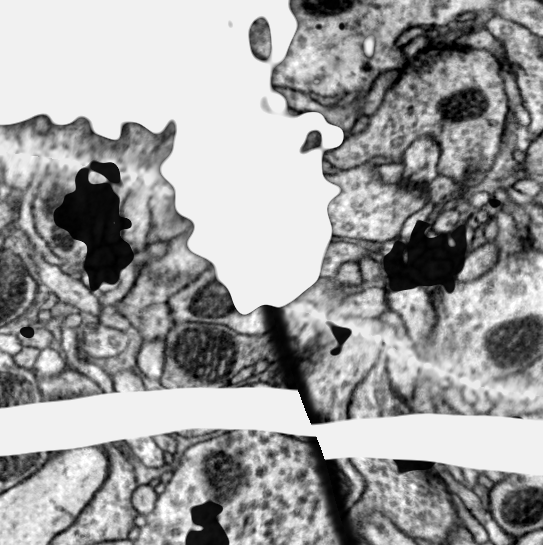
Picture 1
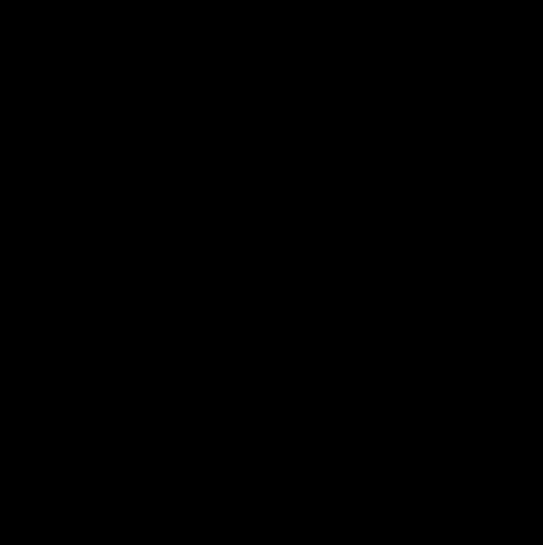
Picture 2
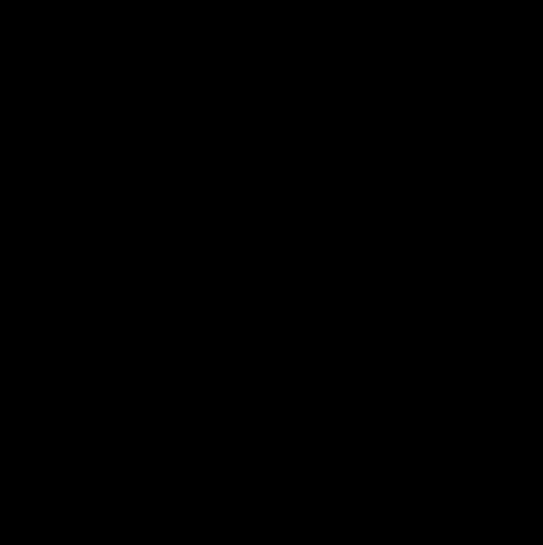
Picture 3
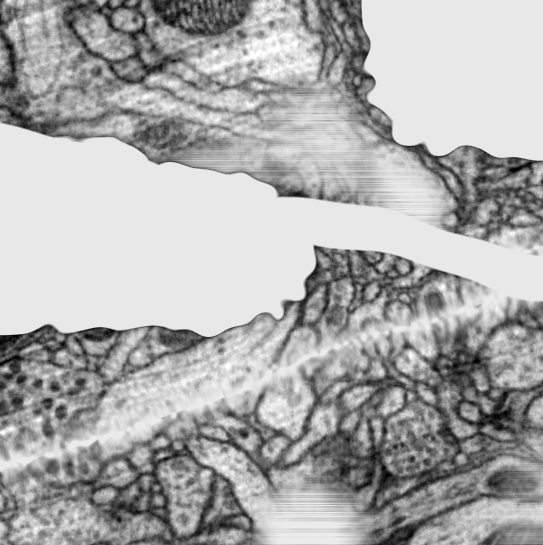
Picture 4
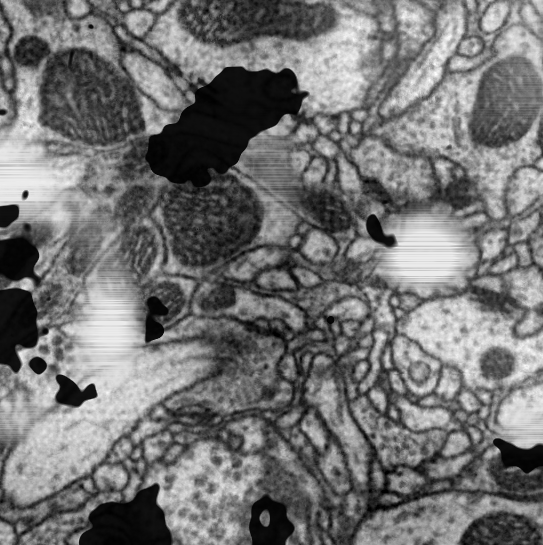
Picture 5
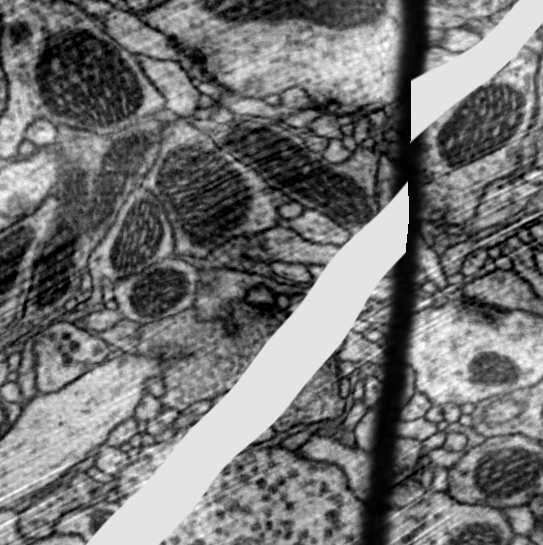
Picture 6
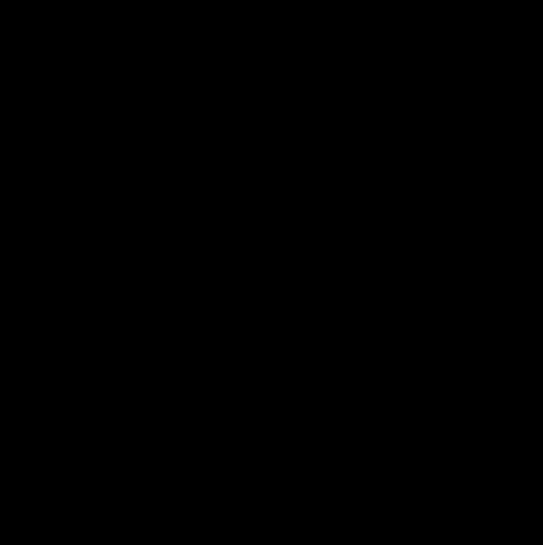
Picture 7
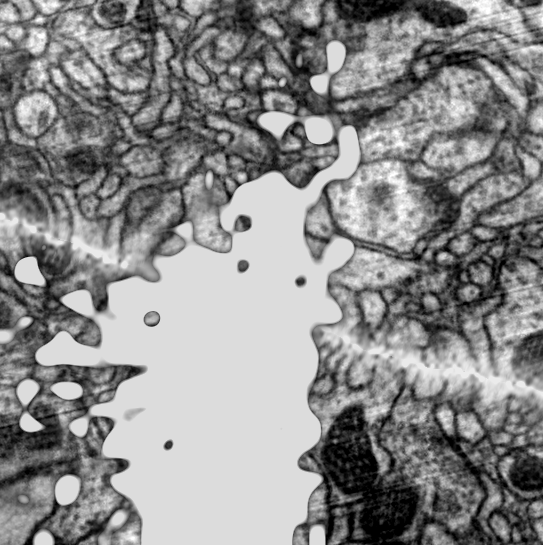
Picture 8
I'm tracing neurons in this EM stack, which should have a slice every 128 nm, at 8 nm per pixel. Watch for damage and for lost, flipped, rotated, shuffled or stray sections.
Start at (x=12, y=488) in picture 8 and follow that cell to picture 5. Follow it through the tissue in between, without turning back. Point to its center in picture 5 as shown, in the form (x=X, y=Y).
(x=59, y=449)

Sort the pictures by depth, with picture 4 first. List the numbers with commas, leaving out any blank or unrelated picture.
4, 5, 6, 1, 8

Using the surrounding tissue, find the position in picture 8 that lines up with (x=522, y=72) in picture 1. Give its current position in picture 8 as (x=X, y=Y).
(x=532, y=89)

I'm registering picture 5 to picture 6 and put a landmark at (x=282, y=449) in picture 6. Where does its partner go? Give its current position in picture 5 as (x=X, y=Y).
(x=231, y=429)

